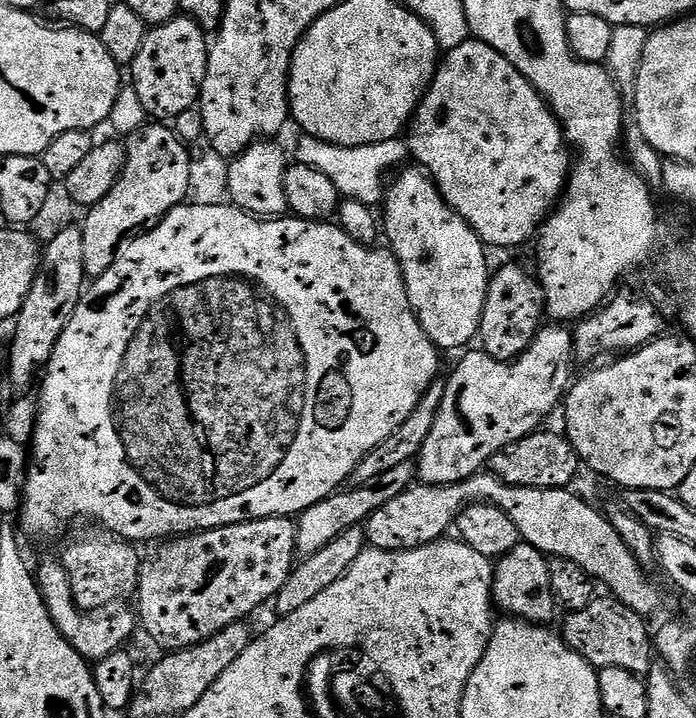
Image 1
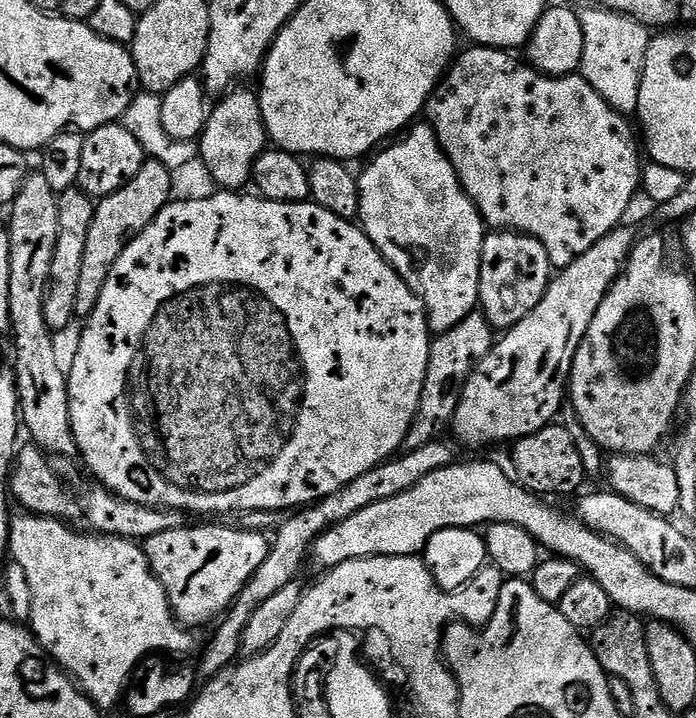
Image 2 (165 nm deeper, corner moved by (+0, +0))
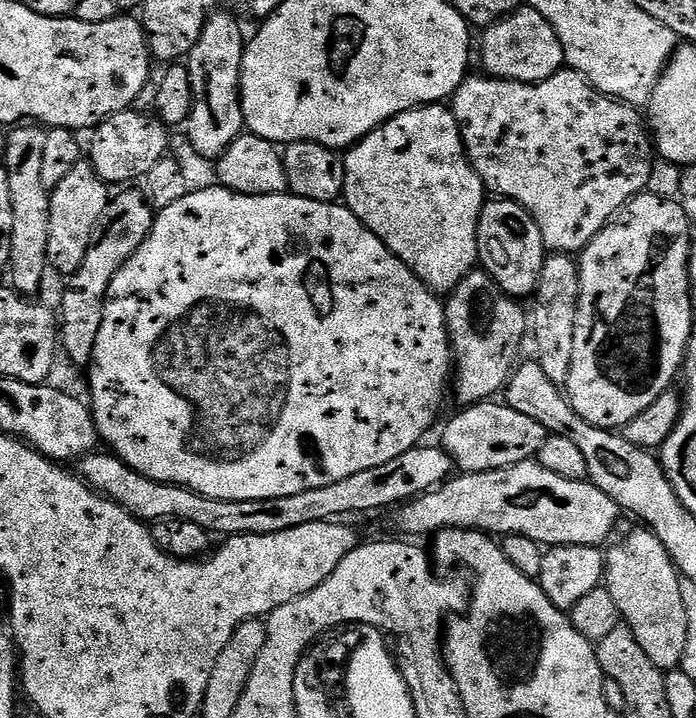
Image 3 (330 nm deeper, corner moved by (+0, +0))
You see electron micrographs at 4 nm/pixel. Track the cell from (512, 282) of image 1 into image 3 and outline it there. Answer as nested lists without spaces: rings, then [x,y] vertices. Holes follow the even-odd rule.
[[[492,198],[485,203],[478,218],[478,264],[483,271],[492,277],[492,283],[506,296],[513,298],[531,297],[539,285],[539,276],[546,257],[542,230],[538,230],[538,222],[530,218],[530,214],[518,202]]]

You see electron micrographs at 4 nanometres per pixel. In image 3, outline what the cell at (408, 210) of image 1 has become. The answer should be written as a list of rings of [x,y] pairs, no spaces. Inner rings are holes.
[[[443,103],[423,104],[420,108],[411,108],[398,114],[347,149],[343,164],[345,170],[343,203],[378,237],[381,245],[387,248],[415,279],[420,281],[423,287],[431,288],[437,294],[451,294],[458,286],[458,282],[462,282],[462,278],[466,278],[474,271],[478,264],[478,218],[486,203],[486,189],[468,161],[468,155],[464,153],[464,139],[460,133],[460,124],[454,118],[451,107]]]

